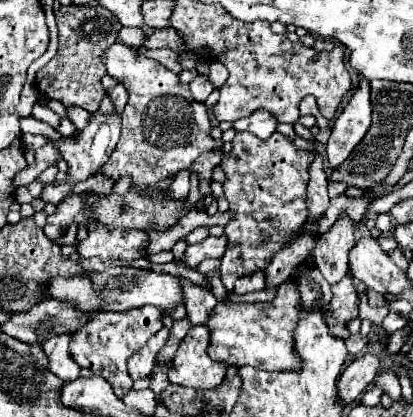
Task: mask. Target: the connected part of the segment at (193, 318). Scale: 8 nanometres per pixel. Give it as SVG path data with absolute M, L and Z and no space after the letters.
M178 278L178 282L180 282L180 288L182 288L182 298L184 298L184 306L188 310L190 322L192 324L204 324L208 314L210 314L210 308L214 308L218 300L214 298L212 292L194 286L186 278Z

